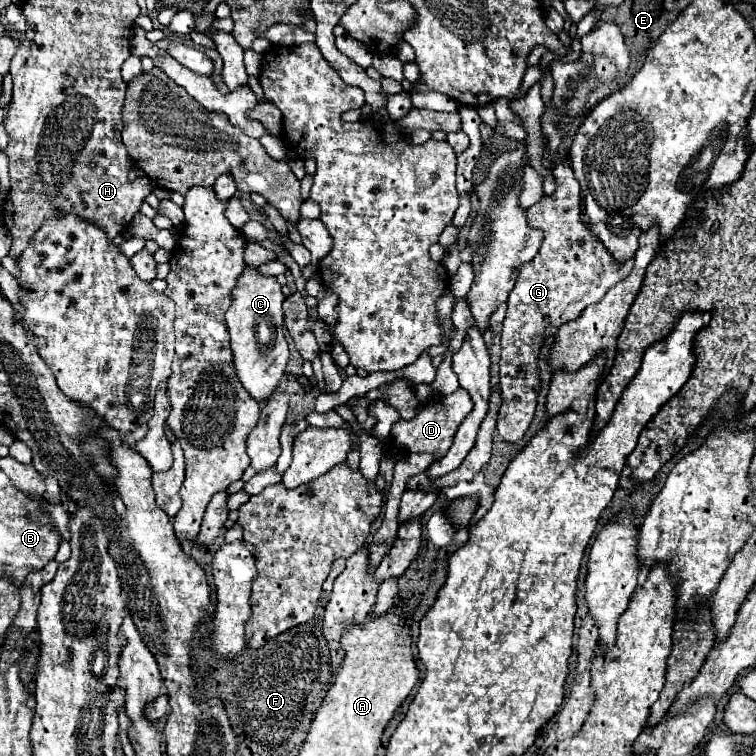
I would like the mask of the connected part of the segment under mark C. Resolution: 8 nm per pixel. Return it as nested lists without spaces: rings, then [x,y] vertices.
[[[245,267],[239,285],[233,289],[233,305],[225,313],[231,335],[233,367],[241,385],[259,403],[265,403],[275,393],[289,361],[289,347],[283,329],[283,301],[285,295],[275,277],[265,277],[257,273],[255,267]]]

